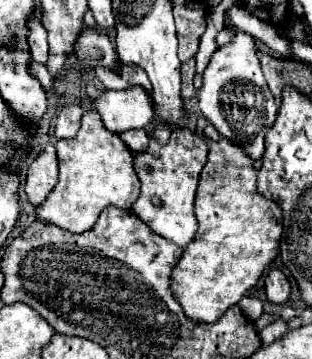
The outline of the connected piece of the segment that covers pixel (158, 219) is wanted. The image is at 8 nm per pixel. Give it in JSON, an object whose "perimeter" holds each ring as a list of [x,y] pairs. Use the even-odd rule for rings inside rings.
{"perimeter":[[[175,128],[171,132],[171,138],[167,144],[159,146],[159,142],[149,134],[151,142],[149,148],[141,154],[133,156],[133,168],[141,182],[141,196],[133,204],[133,212],[159,236],[175,242],[177,246],[187,246],[195,232],[197,232],[197,220],[193,212],[193,198],[195,188],[199,182],[199,174],[207,162],[209,144],[191,132],[189,128]],[[179,182],[185,182],[185,186]]]}

